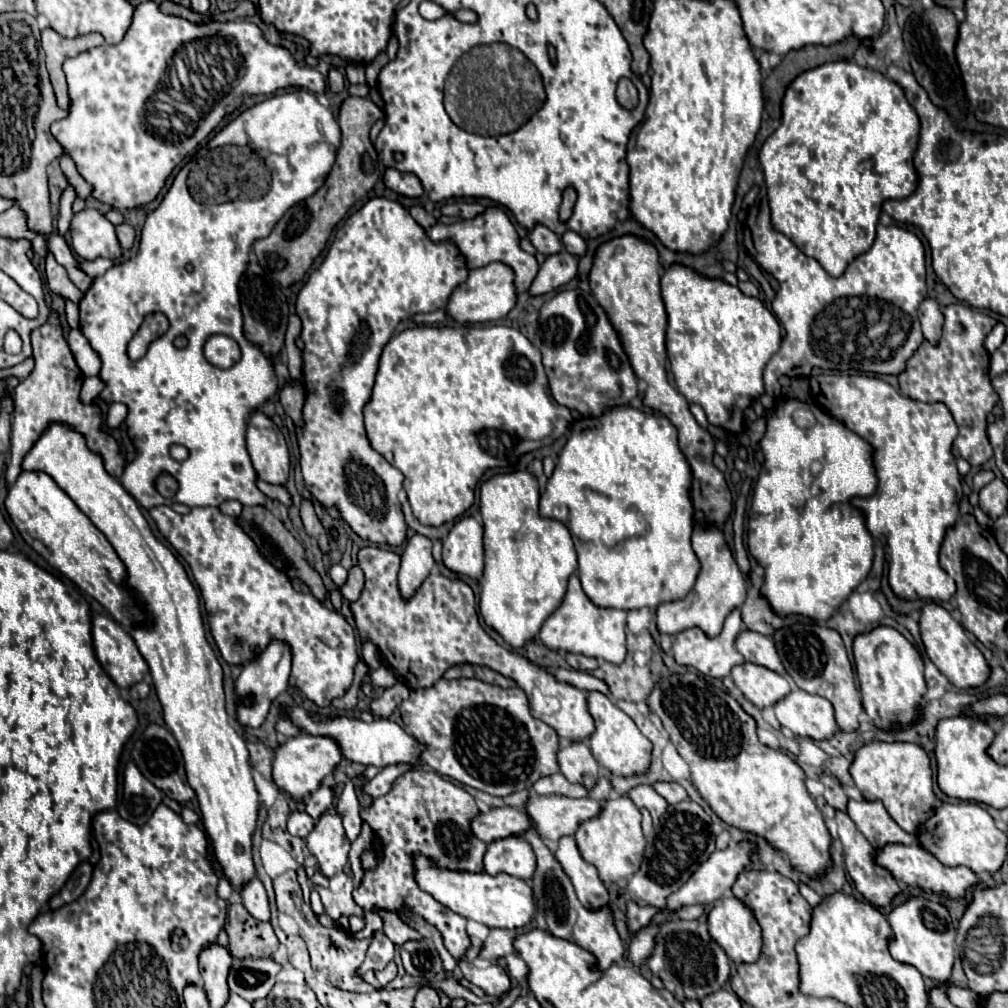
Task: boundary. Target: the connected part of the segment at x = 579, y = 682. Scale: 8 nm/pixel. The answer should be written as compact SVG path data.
M554 669L552 671L556 675L558 681L570 683L582 691L602 691L604 695L610 695L610 687L606 685L606 681L594 677L588 671L576 671L576 669Z

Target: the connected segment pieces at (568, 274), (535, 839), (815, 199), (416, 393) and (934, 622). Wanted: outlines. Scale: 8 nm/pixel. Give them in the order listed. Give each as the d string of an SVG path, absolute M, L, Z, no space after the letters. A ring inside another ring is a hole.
M560 251L560 253L548 255L536 275L536 281L532 283L530 293L542 295L542 293L554 291L560 285L566 285L576 275L576 271L578 271L578 259L572 253Z
M532 829L524 831L522 839L532 845L534 855L538 859L536 871L532 875L532 897L536 901L536 909L538 909L540 917L548 925L548 931L554 937L572 941L572 943L580 945L582 949L594 953L596 959L598 959L600 969L608 969L612 963L622 963L624 961L624 945L622 945L620 935L618 935L616 925L614 925L612 907L610 905L604 905L600 909L584 907L576 897L576 891L574 891L574 885L572 885L570 877L564 873L562 865L558 863L554 853L546 847L546 843Z
M834 61L834 63L824 63L820 67L814 67L810 71L800 73L788 85L788 89L784 93L782 125L766 139L766 143L760 149L760 163L762 163L762 169L764 169L764 177L766 177L774 227L780 233L784 233L786 237L790 237L804 255L814 257L832 277L838 277L840 273L844 273L844 269L850 261L854 261L860 253L864 253L872 247L874 237L876 237L878 217L880 217L880 211L882 211L882 203L886 199L904 199L904 197L908 197L916 191L918 171L914 167L914 153L918 149L918 137L920 137L920 117L918 117L918 113L912 109L910 101L906 99L904 89L896 81L882 75L880 71L870 69L870 67L860 67L854 61Z
M493 324L412 327L394 335L382 351L364 421L370 445L404 473L404 489L418 521L438 527L472 505L474 485L486 469L502 467L520 453L550 445L566 433L572 415L550 395L542 353L518 329Z
M926 603L922 607L922 611L920 611L918 625L920 625L922 643L926 647L926 655L940 669L940 673L948 677L948 681L954 687L958 687L958 689L978 687L978 685L982 685L988 679L990 667L988 667L984 655L968 639L968 633L962 629L962 625L942 605L938 605L938 603Z

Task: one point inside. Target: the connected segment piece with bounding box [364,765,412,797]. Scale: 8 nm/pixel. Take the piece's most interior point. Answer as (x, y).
(384, 781)

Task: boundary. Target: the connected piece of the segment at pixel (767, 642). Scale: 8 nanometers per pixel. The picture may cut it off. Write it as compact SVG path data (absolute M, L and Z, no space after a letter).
M744 629L736 637L736 649L742 653L742 657L746 661L752 661L756 665L764 665L776 673L784 673L784 667L780 665L780 657L778 657L776 647L772 645L770 637L756 633L756 631L750 631L750 629Z

